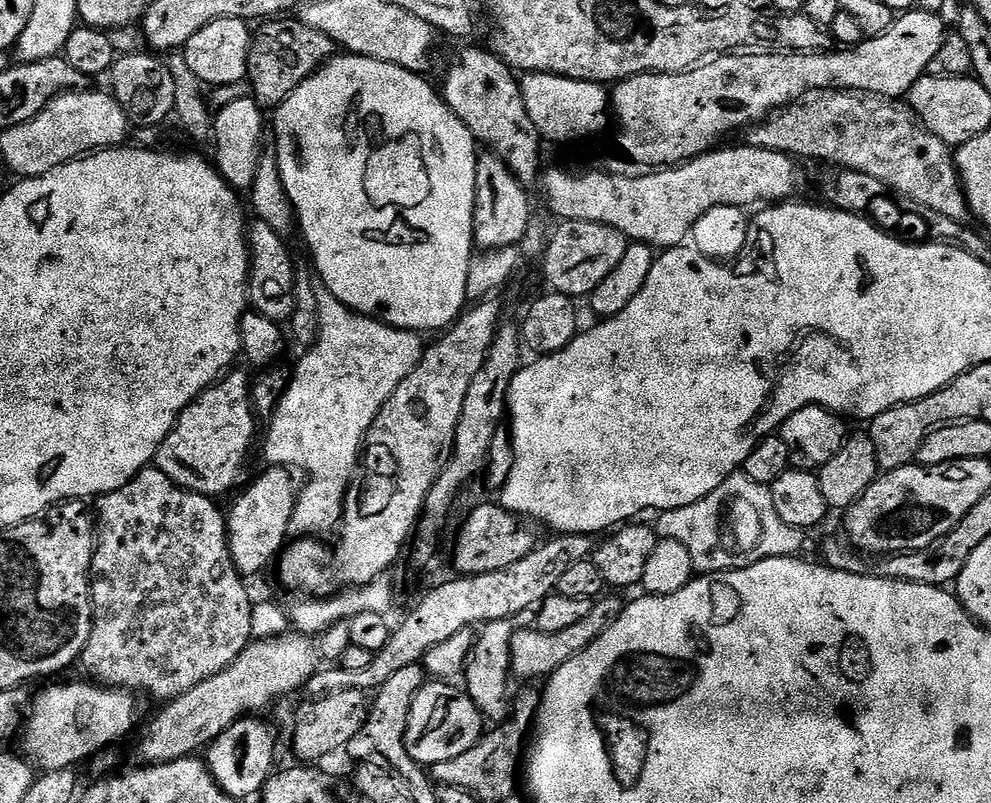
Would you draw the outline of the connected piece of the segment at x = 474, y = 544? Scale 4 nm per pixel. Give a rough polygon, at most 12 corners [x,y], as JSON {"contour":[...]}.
{"contour":[[482,504],[456,540],[456,572],[490,574],[538,546],[523,516]]}

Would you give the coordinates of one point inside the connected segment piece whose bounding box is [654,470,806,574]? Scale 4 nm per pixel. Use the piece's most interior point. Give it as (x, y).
(735, 526)

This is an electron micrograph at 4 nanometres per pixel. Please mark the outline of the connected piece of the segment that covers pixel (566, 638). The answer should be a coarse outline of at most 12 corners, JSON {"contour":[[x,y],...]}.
{"contour":[[608,594],[582,622],[546,634],[517,627],[511,675],[540,682],[582,654],[624,613]]}

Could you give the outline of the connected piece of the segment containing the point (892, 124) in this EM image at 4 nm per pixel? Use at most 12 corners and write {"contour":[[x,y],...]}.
{"contour":[[820,88],[746,140],[969,219],[953,149],[903,99]]}

